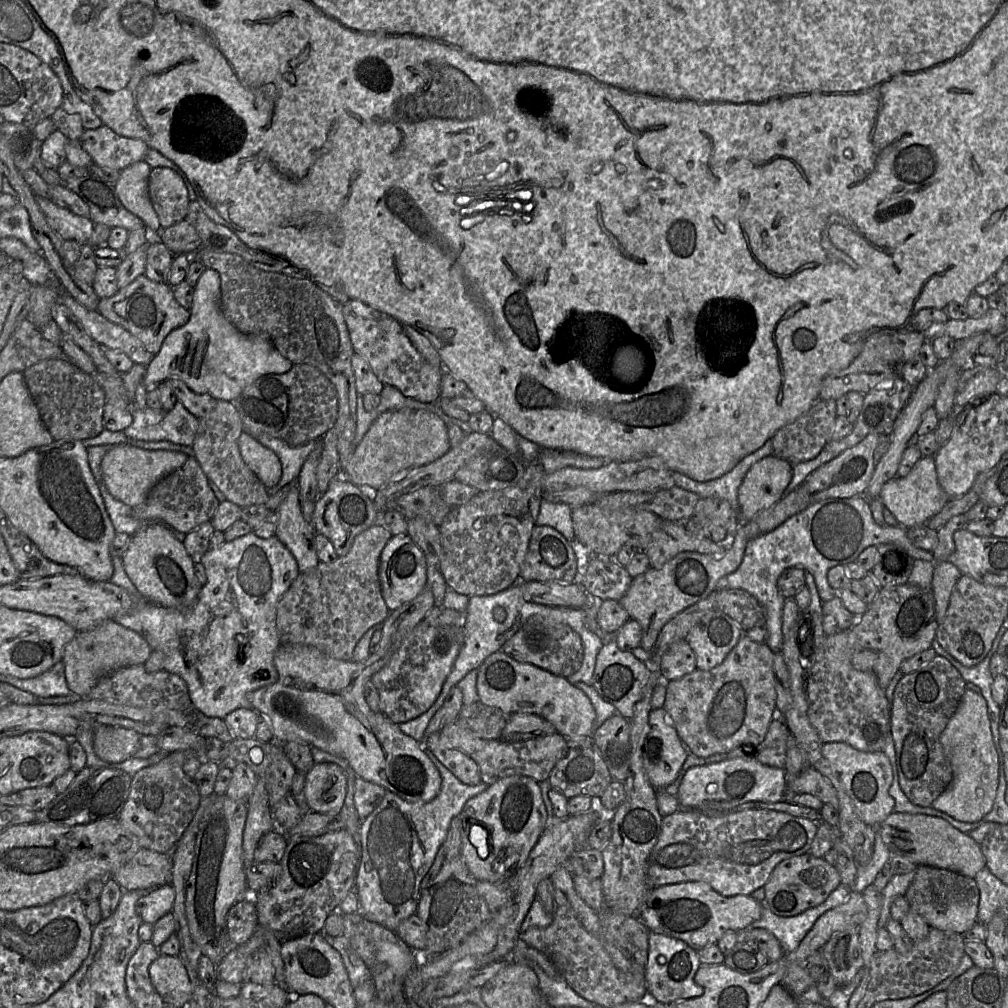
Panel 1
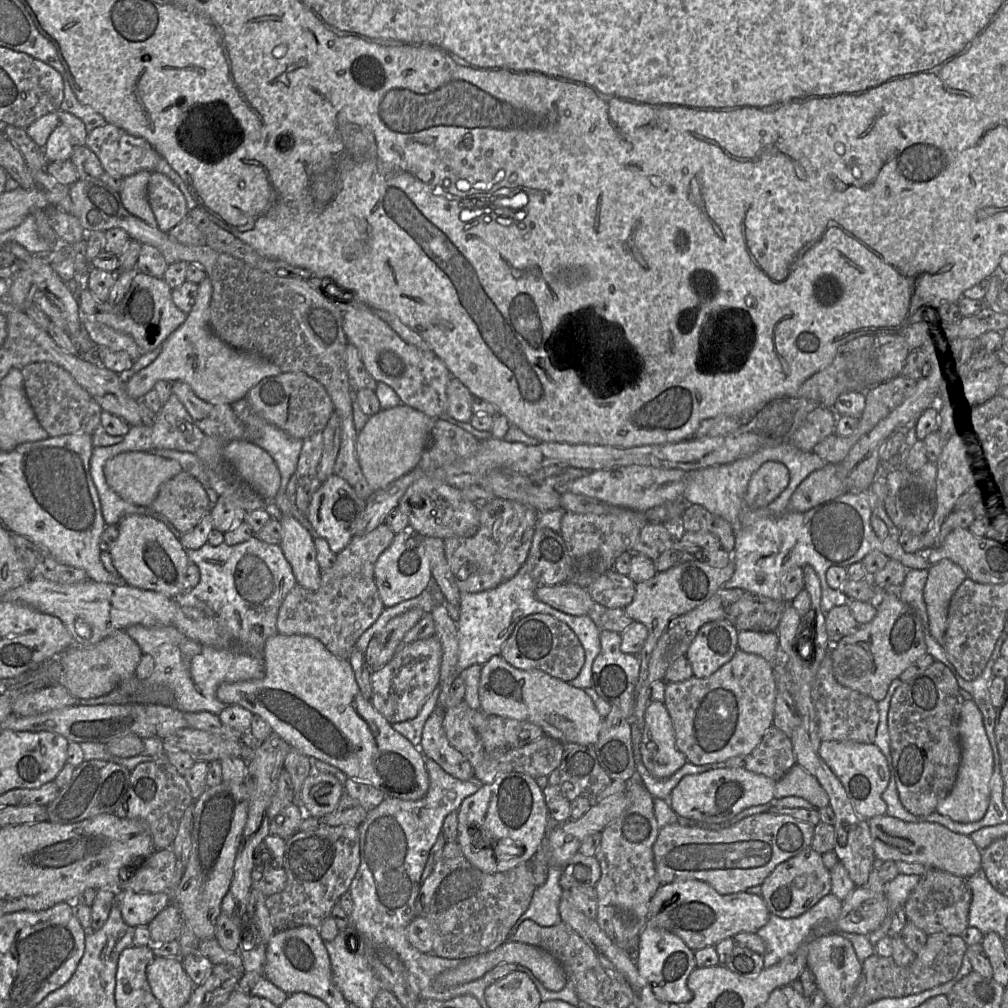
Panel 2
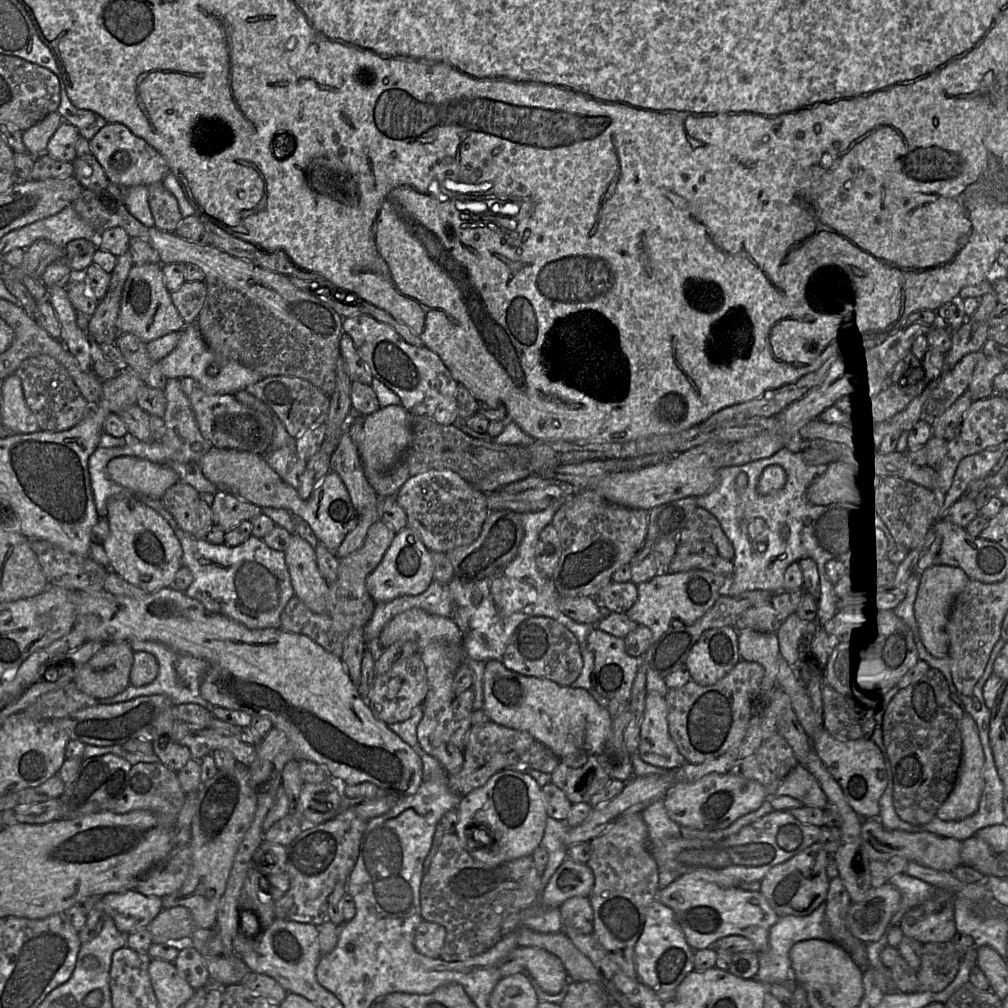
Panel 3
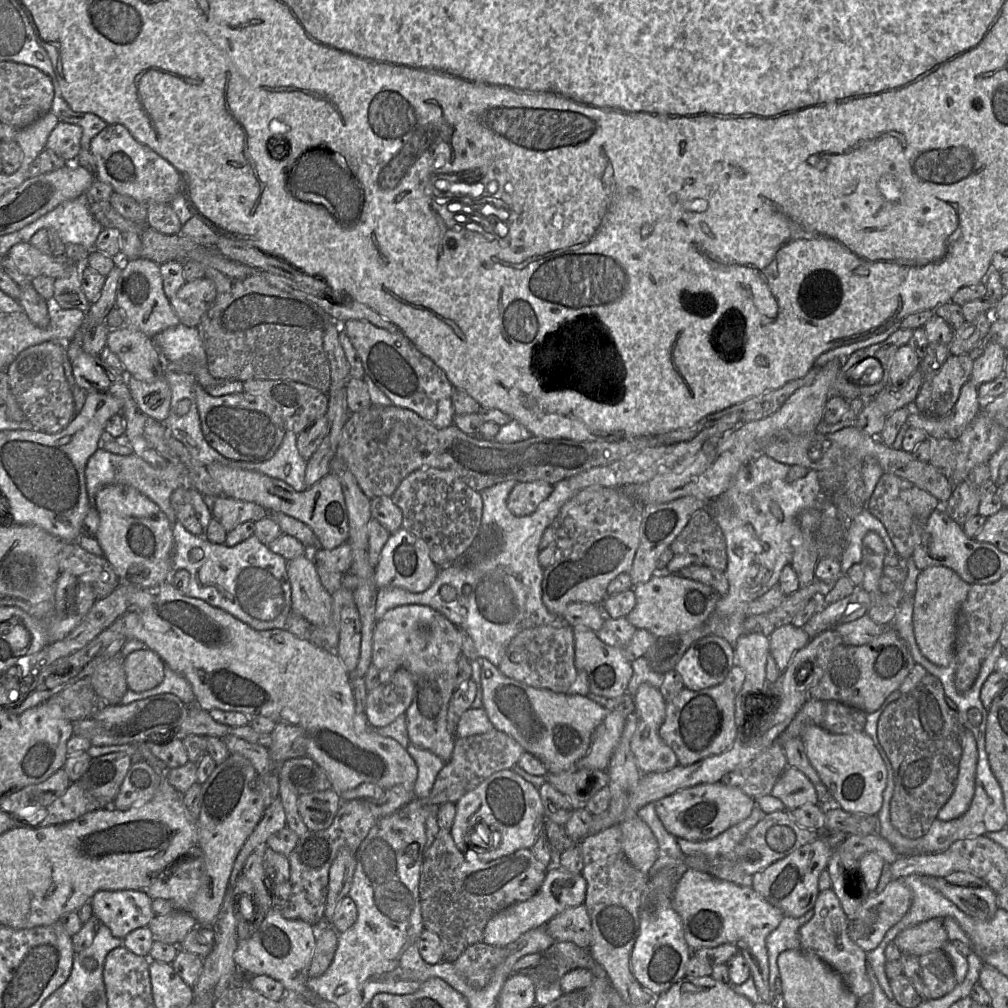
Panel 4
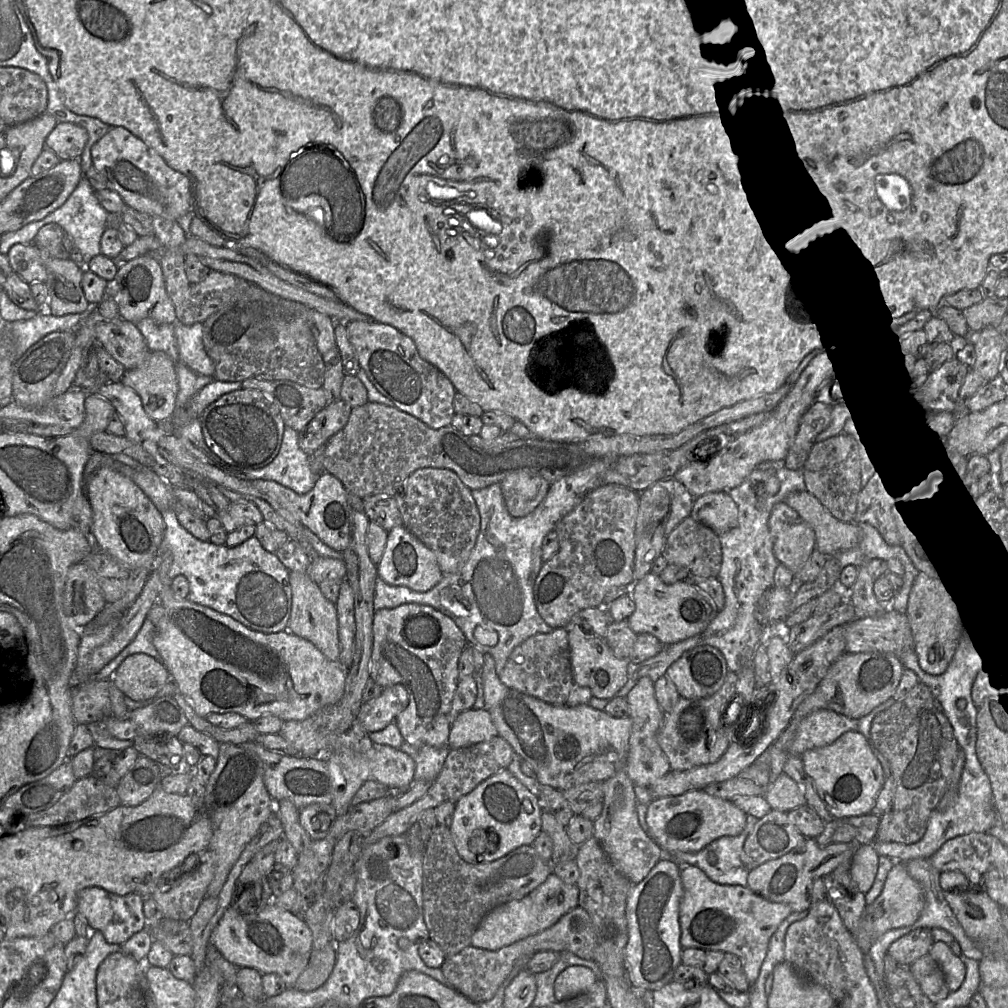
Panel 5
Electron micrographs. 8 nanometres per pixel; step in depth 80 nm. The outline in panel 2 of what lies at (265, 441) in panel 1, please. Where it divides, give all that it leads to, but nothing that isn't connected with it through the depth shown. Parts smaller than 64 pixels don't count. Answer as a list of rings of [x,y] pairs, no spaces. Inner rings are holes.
[[[269,423],[261,428],[260,438],[250,441],[264,449],[275,461],[281,475],[279,490],[286,489],[289,479],[296,472],[303,441]]]

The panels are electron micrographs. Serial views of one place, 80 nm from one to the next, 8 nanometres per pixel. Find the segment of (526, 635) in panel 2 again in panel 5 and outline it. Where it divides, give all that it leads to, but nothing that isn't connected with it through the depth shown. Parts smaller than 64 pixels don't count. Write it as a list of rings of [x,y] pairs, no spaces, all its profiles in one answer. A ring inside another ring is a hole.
[[[568,628],[533,635],[514,648],[499,675],[501,682],[512,689],[533,696],[548,704],[564,706],[574,684]]]

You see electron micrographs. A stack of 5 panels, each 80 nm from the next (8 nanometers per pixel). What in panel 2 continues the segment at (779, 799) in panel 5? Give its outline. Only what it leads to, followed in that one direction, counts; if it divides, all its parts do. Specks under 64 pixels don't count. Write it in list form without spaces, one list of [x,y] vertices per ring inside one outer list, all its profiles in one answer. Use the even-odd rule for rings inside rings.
[[[796,764],[776,782],[774,799],[787,796],[801,797],[820,809],[829,805],[829,798],[818,780],[802,766]]]

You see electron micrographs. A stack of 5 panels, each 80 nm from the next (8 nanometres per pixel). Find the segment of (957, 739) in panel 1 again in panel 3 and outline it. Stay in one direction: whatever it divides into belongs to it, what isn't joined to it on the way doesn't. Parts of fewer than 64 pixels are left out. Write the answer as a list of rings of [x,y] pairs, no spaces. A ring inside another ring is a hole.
[[[964,711],[961,723],[962,755],[957,778],[952,792],[937,811],[937,817],[944,821],[962,820],[973,815],[978,807],[984,789],[984,751],[979,738],[977,725],[969,713]]]

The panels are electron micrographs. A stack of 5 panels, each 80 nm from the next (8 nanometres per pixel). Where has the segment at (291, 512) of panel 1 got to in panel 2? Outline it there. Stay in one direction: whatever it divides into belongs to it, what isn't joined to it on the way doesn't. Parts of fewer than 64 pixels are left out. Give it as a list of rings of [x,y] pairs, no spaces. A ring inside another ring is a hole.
[[[283,516],[280,547],[292,568],[296,584],[315,591],[320,587],[321,574],[316,559],[314,537],[298,520]]]

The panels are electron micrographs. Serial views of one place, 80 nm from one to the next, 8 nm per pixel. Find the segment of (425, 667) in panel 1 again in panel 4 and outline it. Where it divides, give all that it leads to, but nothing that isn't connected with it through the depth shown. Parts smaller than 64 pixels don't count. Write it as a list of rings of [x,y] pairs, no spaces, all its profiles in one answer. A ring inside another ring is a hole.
[[[397,669],[388,682],[368,692],[364,714],[373,728],[384,727],[409,708],[414,692],[414,683],[409,671]]]

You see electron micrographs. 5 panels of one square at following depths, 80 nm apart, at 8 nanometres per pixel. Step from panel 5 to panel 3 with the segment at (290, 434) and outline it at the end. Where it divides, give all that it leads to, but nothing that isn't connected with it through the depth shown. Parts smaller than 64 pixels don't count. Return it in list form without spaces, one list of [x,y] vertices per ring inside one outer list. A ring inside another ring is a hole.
[[[296,441],[293,445],[268,451],[262,456],[284,482],[298,490],[306,464],[297,455]]]

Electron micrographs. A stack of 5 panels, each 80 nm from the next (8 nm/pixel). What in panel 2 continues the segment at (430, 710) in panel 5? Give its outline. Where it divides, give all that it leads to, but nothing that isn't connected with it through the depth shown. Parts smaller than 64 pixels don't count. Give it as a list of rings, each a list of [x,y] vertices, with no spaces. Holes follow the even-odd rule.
[[[438,705],[424,724],[420,749],[445,772],[461,781],[474,779],[471,763],[448,741],[444,731],[446,710]]]

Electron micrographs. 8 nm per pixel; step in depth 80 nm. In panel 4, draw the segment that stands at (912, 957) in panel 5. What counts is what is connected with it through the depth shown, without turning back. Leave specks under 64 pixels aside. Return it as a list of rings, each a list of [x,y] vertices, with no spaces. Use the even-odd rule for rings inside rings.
[[[932,918],[900,932],[893,941],[902,954],[920,957],[948,942],[943,919]]]

